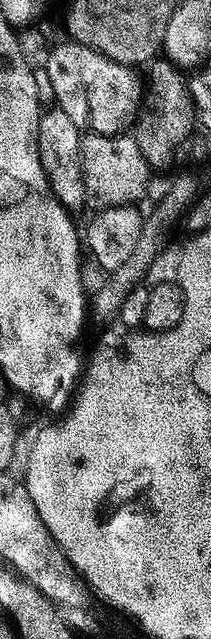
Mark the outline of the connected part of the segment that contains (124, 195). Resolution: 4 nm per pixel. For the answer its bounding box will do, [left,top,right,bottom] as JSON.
[79,132,153,211]

